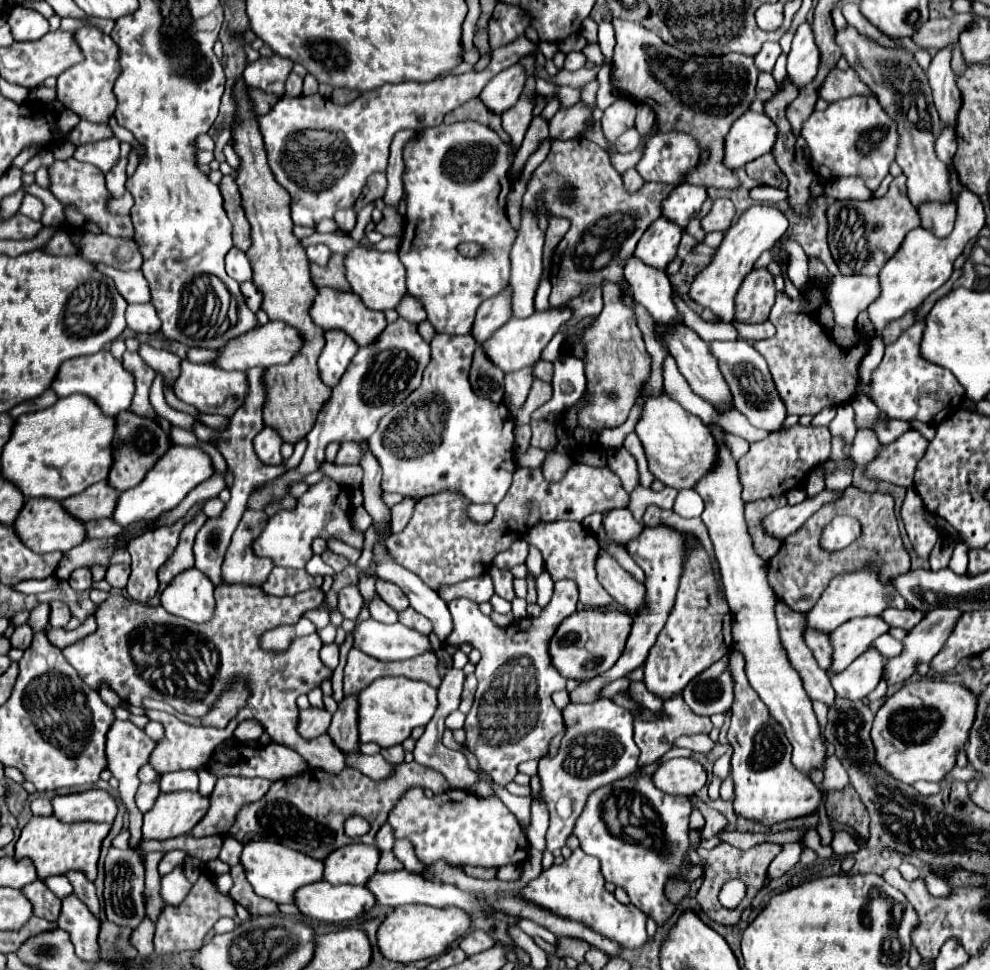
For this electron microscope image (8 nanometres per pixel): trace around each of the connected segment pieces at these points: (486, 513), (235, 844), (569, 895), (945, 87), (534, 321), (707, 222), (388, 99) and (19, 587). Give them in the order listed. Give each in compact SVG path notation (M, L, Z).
M471 504L471 506L467 508L467 512L469 512L469 516L471 516L475 522L485 522L485 520L491 518L491 514L495 512L495 508L493 508L493 506L485 506L485 504Z
M227 836L225 844L223 844L223 848L221 848L219 858L221 858L223 862L227 862L229 866L235 866L235 864L239 864L239 852L241 852L241 848L243 848L243 844L241 844L239 840L235 840L233 836L231 836L231 838Z
M573 850L573 854L563 862L555 864L549 870L543 870L543 874L527 888L523 888L523 898L543 904L543 908L551 908L553 912L559 912L559 916L569 916L571 920L583 920L589 928L595 932L609 936L623 944L627 950L637 950L647 942L647 932L645 932L645 922L647 914L639 912L635 906L623 906L615 900L611 892L605 890L605 880L599 868L599 860L587 856L583 850Z
M953 46L941 48L927 70L929 86L933 90L933 100L939 110L939 116L945 124L955 124L957 112L961 108L961 92L955 84L955 74L951 70L951 50Z
M553 308L549 312L533 312L527 318L511 318L507 324L503 324L499 330L495 330L493 336L481 344L481 348L483 348L485 356L497 368L501 368L505 374L521 370L539 360L539 352L557 334L559 324L563 324L563 320L567 320L567 312L563 312L563 308Z
M719 198L713 202L709 214L701 220L701 228L705 232L727 232L735 216L735 206L729 198Z
M519 36L513 44L493 50L491 62L483 72L447 76L443 80L431 80L429 84L385 84L383 88L361 94L345 106L319 94L281 98L269 114L257 116L257 122L265 140L271 172L291 196L293 222L313 228L321 220L333 218L337 210L351 208L367 178L373 172L385 172L389 144L399 130L423 130L427 122L429 126L439 126L447 112L477 98L495 74L517 64L525 54L536 55L537 62L544 68L546 59L539 48L525 36Z
M51 574L51 578L43 578L43 580L25 580L25 582L17 582L13 586L13 590L21 592L21 594L41 594L41 592L49 592L55 590L59 584L57 574Z

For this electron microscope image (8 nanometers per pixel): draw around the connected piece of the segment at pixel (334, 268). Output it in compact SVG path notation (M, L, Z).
M343 236L341 240L337 240L337 250L331 254L331 258L325 266L311 262L311 282L315 286L331 286L331 288L351 290L347 286L347 280L343 274L343 256L347 250L351 250L355 246L357 246L357 242L351 236Z

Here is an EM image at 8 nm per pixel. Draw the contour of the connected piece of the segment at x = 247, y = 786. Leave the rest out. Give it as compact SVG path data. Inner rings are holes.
M223 776L211 794L211 808L203 820L191 830L191 836L213 836L225 834L235 824L237 812L251 802L263 798L271 780L243 778L243 776Z

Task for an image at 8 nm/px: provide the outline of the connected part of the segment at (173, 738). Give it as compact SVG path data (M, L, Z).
M231 584L231 586L215 588L215 600L217 600L215 620L211 620L211 624L199 626L199 624L191 624L189 620L183 620L183 618L177 618L177 616L165 612L161 606L135 604L133 600L127 600L117 592L111 592L111 596L95 612L97 630L93 634L85 636L83 640L77 640L75 644L65 646L61 652L63 652L65 660L79 672L79 678L93 690L99 690L101 684L107 684L113 692L117 692L117 696L123 702L129 702L133 706L139 706L143 696L149 696L149 698L157 698L157 700L163 700L163 702L171 704L181 714L191 714L191 716L207 714L207 710L213 706L215 698L219 696L219 692L227 686L233 672L245 672L249 676L251 698L249 698L247 706L237 714L237 718L233 718L227 724L227 728L189 726L185 722L179 722L175 716L155 716L155 718L151 718L151 720L157 720L165 726L165 738L161 742L157 742L157 748L155 748L155 752L151 754L151 760L149 760L149 764L159 774L183 770L183 768L203 768L203 766L207 766L215 746L219 746L223 740L231 738L233 730L243 720L255 718L263 724L265 732L275 742L287 744L288 747L299 752L311 764L312 769L319 769L336 775L346 768L345 758L343 753L333 744L329 735L326 733L313 740L306 740L297 732L299 708L297 708L295 700L301 694L307 694L313 686L321 684L325 678L329 678L333 674L319 658L319 650L321 650L323 642L319 640L317 634L313 634L313 636L293 638L293 642L289 644L289 648L285 652L265 652L259 646L259 640L267 630L273 630L277 626L287 626L287 624L295 626L299 622L299 618L305 614L305 610L307 608L319 608L323 598L325 598L323 592L317 590L317 588L301 592L297 596L275 598L275 596L263 594L263 590L257 588L257 586Z

